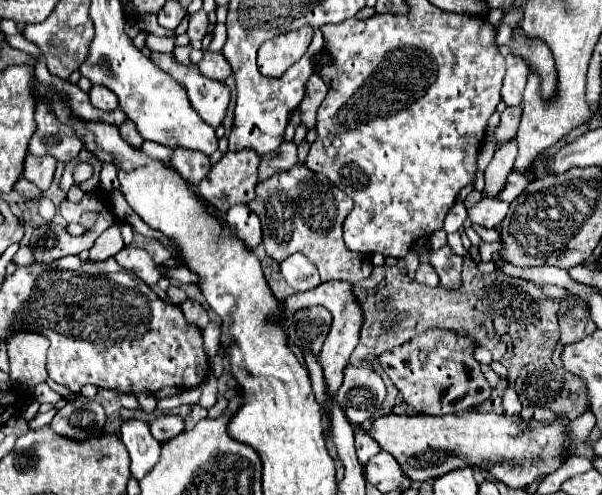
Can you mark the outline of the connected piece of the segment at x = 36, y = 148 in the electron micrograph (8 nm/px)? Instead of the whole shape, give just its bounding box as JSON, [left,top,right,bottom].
[29,101,83,163]

